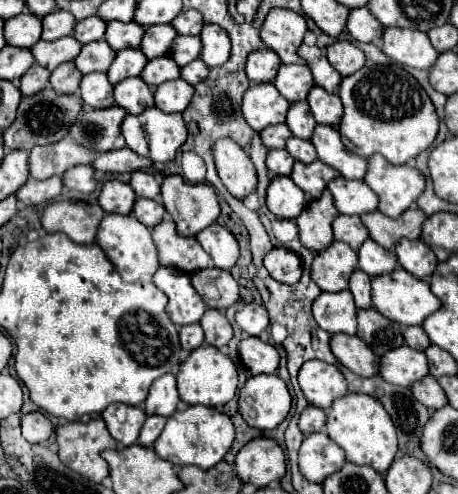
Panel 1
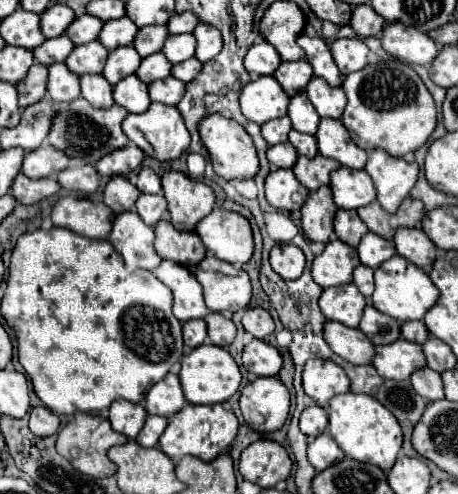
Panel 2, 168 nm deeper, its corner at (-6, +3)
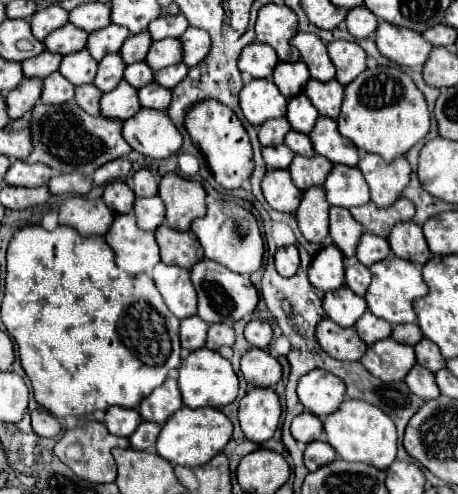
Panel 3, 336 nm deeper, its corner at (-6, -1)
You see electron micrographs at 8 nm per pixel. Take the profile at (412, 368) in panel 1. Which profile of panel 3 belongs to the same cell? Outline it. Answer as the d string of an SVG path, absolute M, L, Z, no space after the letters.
M386 338L382 342L368 346L360 362L376 378L382 378L386 382L396 382L406 378L410 368L416 364L416 354L412 346Z

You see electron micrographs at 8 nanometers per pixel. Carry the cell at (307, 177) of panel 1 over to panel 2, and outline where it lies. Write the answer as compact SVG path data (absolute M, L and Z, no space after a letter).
M316 154L314 158L298 156L298 162L294 164L292 172L296 174L302 186L306 186L308 190L318 190L320 186L330 182L330 170L336 170L336 168L340 168L336 160Z

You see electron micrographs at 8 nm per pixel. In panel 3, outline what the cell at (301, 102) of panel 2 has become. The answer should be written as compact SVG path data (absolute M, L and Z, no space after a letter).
M298 94L290 98L286 118L294 130L310 134L314 128L314 122L318 120L318 110L314 110L314 104L306 98L306 94Z

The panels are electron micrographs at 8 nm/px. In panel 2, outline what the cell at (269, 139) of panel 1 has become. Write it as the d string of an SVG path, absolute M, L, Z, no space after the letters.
M288 116L276 118L276 120L270 120L270 122L262 124L262 136L264 136L264 140L266 140L270 146L272 146L272 144L286 142L290 130L292 130L292 122L290 122Z

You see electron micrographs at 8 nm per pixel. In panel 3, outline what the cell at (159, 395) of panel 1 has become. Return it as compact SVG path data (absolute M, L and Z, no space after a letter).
M166 378L166 382L160 388L156 388L150 396L146 396L140 402L138 412L144 420L164 424L182 404L184 402L182 402L182 394L180 394L180 388L178 388L176 380Z

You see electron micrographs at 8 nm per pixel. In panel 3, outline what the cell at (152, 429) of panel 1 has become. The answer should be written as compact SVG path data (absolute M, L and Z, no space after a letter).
M142 420L140 426L136 428L136 432L130 436L130 446L132 446L134 450L152 452L154 446L156 446L156 440L158 440L160 430L162 430L160 424L156 424L156 422L148 422L148 420Z

